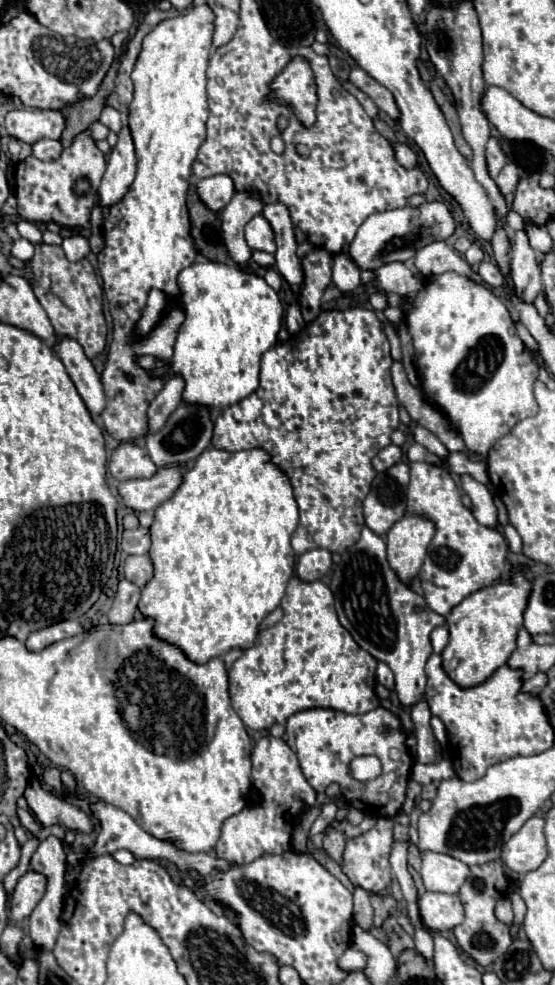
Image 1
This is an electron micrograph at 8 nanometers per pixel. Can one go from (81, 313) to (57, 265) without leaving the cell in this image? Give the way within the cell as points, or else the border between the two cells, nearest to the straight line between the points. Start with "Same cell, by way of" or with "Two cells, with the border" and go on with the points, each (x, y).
Same cell, by way of (71, 289)

